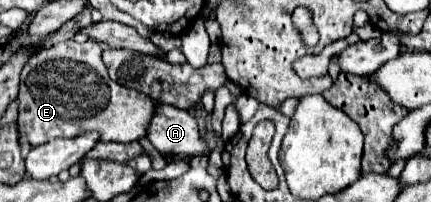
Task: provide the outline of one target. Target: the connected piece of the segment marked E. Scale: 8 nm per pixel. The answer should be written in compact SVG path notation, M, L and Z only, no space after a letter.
M67 40L55 44L51 48L43 48L33 54L21 72L21 86L19 86L19 136L27 138L31 146L41 146L53 138L75 138L79 134L97 132L99 142L135 142L145 136L147 122L151 120L155 102L133 88L125 88L113 82L107 74L107 68L101 60L101 44L95 40L87 40L77 44L75 40Z

